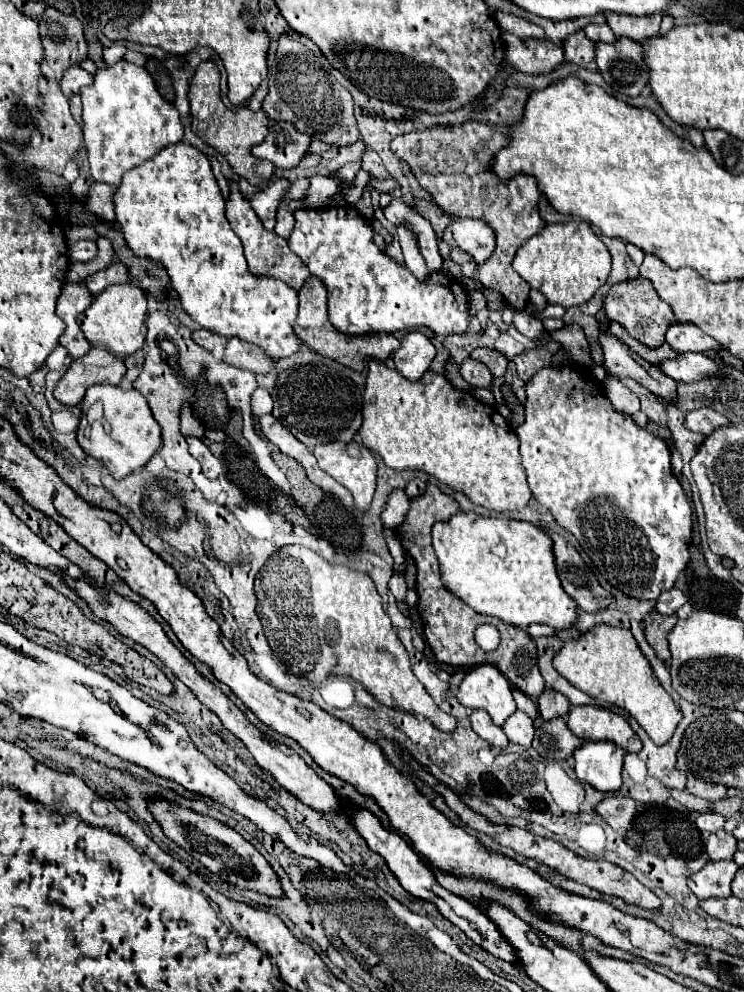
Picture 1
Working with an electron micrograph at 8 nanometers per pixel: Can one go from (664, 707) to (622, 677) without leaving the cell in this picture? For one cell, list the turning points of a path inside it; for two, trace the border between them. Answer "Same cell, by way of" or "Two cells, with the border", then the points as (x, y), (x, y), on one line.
Same cell, by way of (639, 696)

